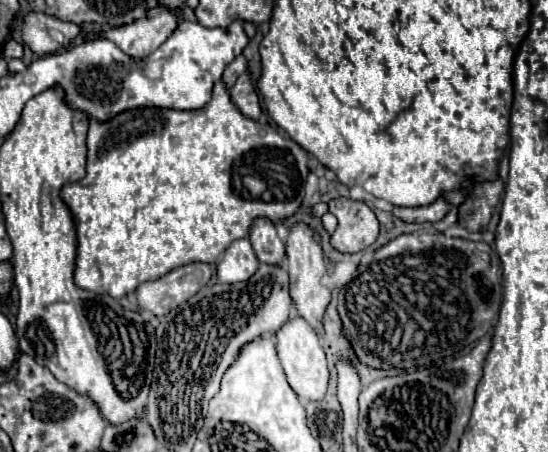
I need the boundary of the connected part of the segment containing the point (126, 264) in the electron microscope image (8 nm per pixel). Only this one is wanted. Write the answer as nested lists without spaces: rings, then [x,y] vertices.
[[[217,82],[213,86],[211,102],[199,110],[169,110],[169,108],[135,108],[135,110],[125,110],[117,116],[113,116],[107,122],[89,122],[89,138],[87,138],[87,174],[79,182],[65,184],[59,192],[61,200],[67,204],[71,214],[75,216],[75,232],[77,232],[77,258],[75,258],[75,284],[83,290],[97,292],[97,294],[109,294],[113,298],[123,298],[131,292],[137,290],[137,286],[145,280],[157,280],[171,272],[173,268],[191,264],[191,262],[211,262],[215,264],[219,254],[237,238],[245,238],[249,234],[251,222],[257,216],[267,216],[273,222],[279,222],[301,206],[305,192],[303,184],[307,180],[307,154],[301,146],[297,146],[293,140],[285,138],[279,130],[271,126],[257,124],[255,120],[243,116],[231,102],[229,92],[225,90],[223,82]]]

